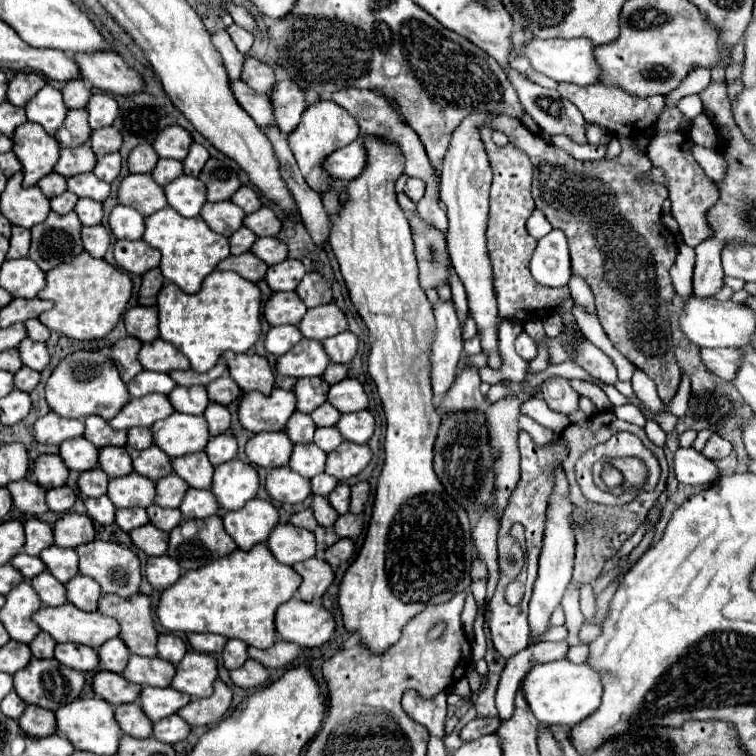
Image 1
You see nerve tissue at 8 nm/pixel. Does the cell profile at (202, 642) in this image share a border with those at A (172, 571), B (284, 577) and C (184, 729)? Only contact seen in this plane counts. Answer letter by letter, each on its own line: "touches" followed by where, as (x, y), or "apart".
A: apart
B: touches (210, 632)
C: apart

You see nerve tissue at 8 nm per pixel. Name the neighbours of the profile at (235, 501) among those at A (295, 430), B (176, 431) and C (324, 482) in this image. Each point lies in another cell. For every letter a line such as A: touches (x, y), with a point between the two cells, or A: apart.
A: apart
B: apart
C: apart

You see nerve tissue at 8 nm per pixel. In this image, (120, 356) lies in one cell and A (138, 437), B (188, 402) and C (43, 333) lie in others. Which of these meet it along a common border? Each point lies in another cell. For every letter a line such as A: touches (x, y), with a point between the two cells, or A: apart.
A: apart
B: apart
C: apart

